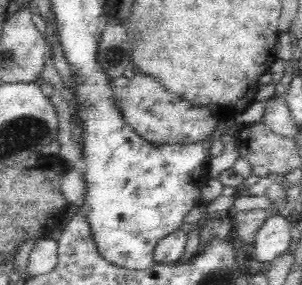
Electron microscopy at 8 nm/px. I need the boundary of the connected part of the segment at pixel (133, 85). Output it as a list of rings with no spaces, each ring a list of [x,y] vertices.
[[[136,73],[118,97],[124,121],[134,129],[135,134],[149,143],[162,145],[189,144],[207,139],[213,135],[218,120],[215,112],[204,105],[191,103],[167,92],[153,77]]]

